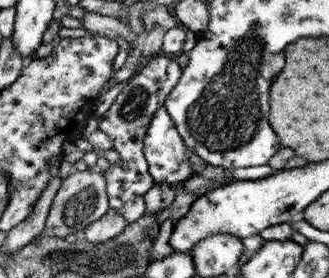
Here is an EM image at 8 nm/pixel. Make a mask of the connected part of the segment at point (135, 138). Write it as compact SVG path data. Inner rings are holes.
M172 56L150 57L138 68L128 84L118 94L109 110L99 119L99 129L105 132L114 144L125 168L120 163L111 164L102 171L106 178L106 195L112 211L126 220L127 226L134 224L140 216L147 214L144 196L155 185L155 180L148 171L148 161L144 156L144 136L146 136L150 121L156 109L165 104L166 97L181 78L183 68Z

